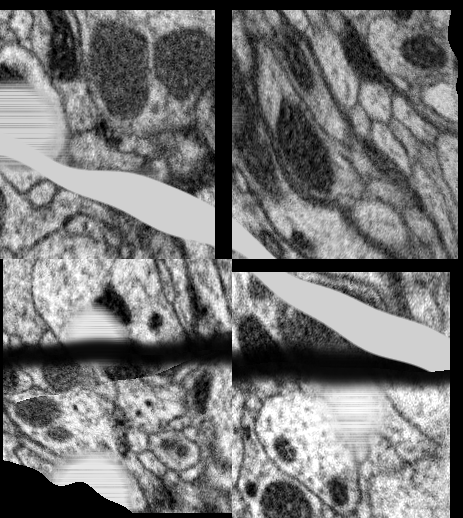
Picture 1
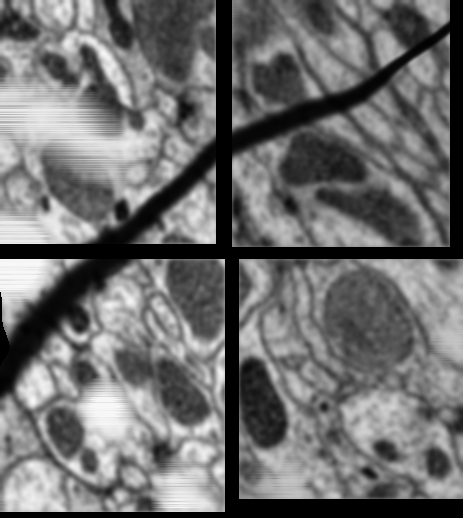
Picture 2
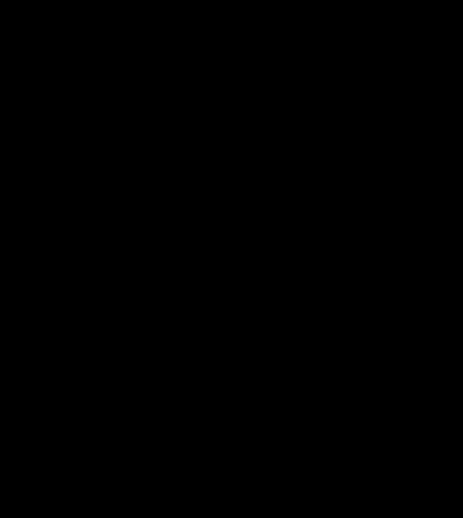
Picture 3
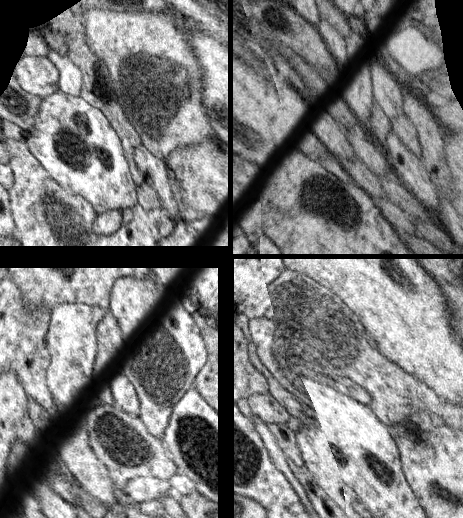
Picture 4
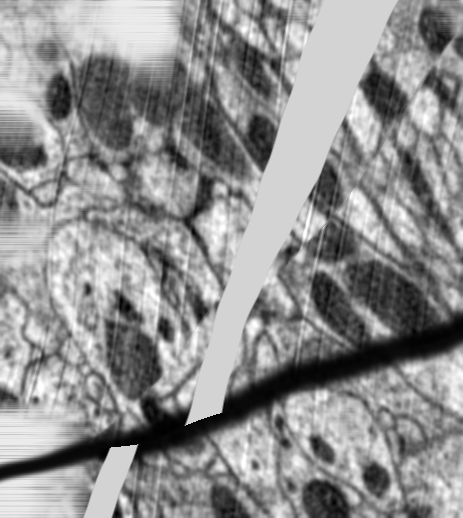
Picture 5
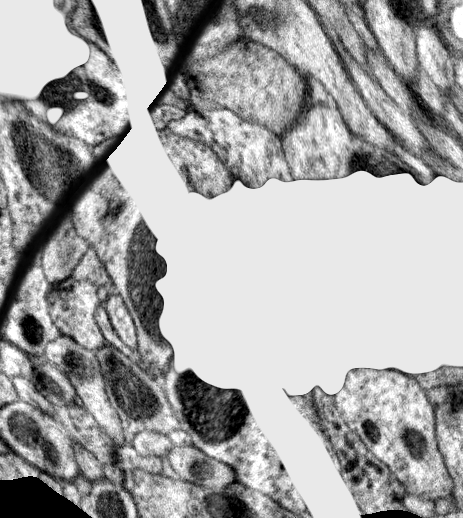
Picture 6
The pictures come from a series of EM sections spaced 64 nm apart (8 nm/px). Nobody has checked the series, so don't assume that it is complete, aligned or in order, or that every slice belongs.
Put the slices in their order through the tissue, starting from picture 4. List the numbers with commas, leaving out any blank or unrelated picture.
4, 6, 2, 5, 1

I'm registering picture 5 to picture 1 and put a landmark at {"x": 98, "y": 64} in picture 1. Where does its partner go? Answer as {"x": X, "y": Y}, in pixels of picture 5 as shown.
{"x": 91, "y": 104}

